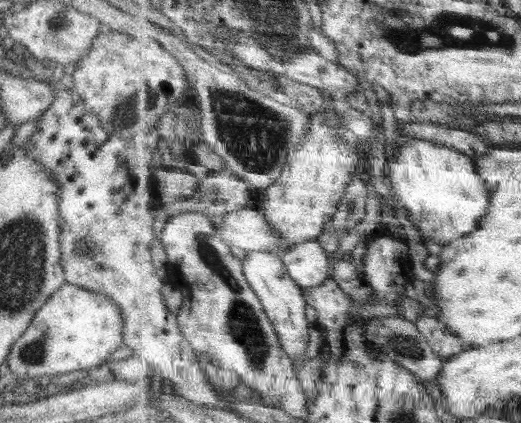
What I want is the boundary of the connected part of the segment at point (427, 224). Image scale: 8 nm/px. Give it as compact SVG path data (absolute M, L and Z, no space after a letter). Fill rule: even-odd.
M410 139L395 154L397 160L390 164L392 191L396 200L409 208L414 224L421 231L421 236L443 245L461 240L468 234L474 233L481 226L481 218L491 208L490 186L481 178L476 161L463 151L452 146L426 141L423 139Z

